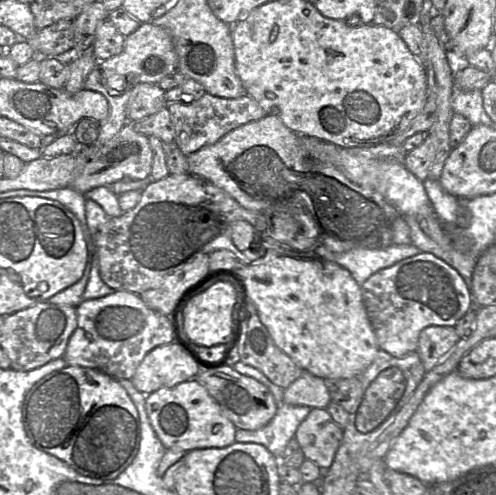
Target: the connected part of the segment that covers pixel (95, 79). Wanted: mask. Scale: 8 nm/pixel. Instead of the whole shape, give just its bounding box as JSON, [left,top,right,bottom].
[83,22,178,145]

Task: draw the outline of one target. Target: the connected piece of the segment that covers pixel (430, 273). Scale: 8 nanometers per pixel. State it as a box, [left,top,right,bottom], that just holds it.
[361,252,473,358]

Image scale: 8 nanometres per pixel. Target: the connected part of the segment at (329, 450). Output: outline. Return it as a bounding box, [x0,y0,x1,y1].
[294,408,343,471]

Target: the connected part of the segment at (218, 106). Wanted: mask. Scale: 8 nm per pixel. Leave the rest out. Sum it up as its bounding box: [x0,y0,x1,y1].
[168,94,266,155]

